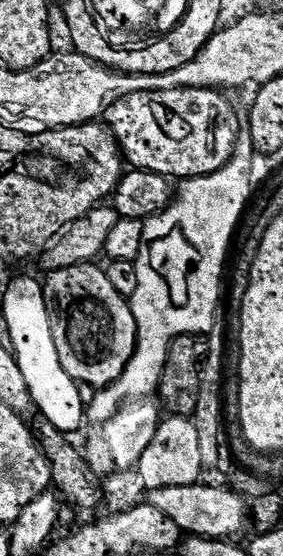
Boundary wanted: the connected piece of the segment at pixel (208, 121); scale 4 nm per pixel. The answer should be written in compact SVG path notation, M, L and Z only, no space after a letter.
M191 87L190 89L162 89L130 93L108 106L106 126L116 138L116 143L127 162L137 171L153 171L167 175L173 181L197 179L210 173L218 173L225 167L236 148L242 130L242 119L236 116L227 94L211 87Z

